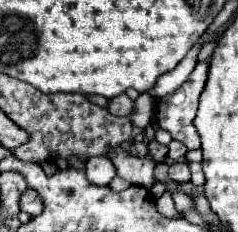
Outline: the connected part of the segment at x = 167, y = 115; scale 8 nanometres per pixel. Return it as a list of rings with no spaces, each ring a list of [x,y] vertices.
[[[209,60],[197,62],[191,76],[169,96],[157,100],[157,124],[171,134],[173,140],[179,140],[187,150],[201,148],[201,138],[193,126],[193,118],[199,108],[199,96],[207,82]]]

